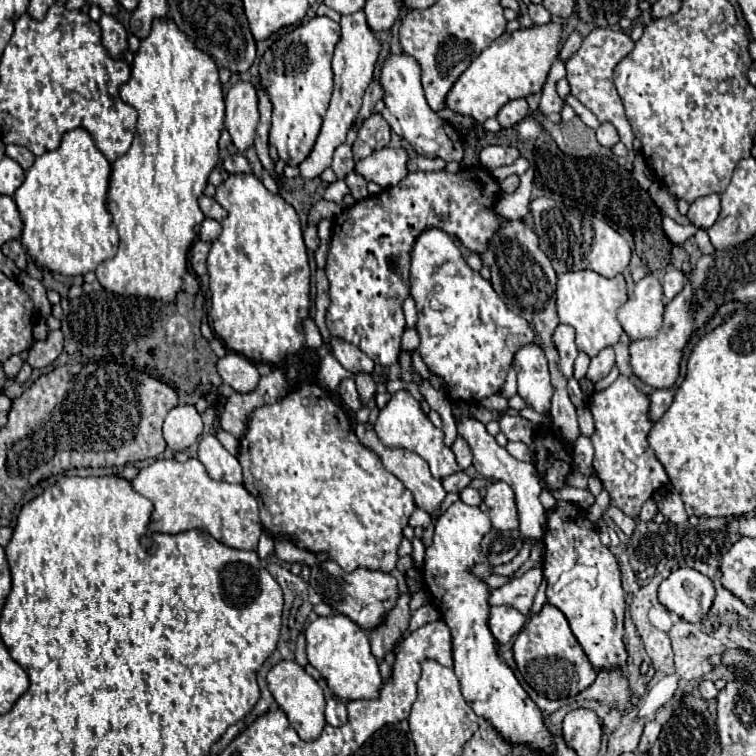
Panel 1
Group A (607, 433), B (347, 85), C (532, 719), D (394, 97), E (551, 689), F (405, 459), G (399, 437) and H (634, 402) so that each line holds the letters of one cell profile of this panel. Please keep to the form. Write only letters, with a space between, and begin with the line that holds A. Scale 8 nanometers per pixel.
A H
B
C
D
E
F
G

